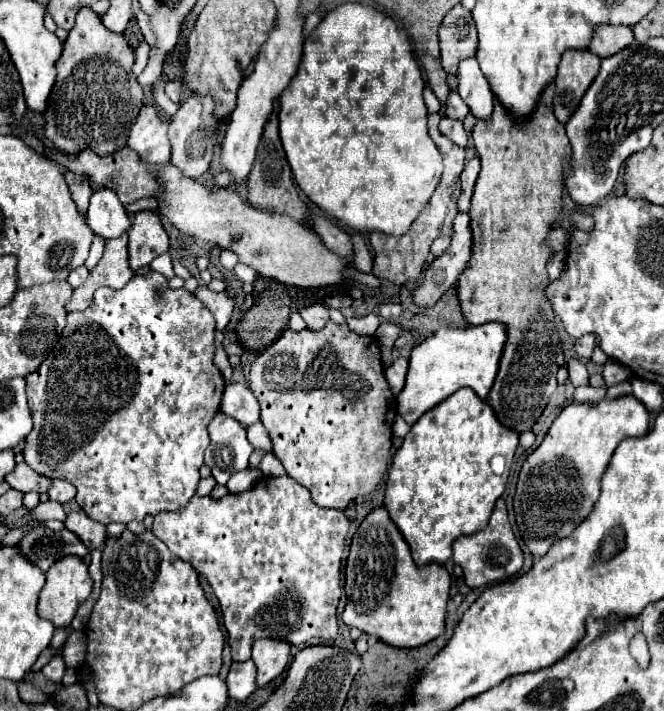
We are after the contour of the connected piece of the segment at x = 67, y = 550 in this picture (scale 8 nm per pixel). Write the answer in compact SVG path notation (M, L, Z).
M50 528L32 532L28 536L24 536L18 546L22 548L22 552L28 556L30 562L34 562L36 566L40 566L44 572L48 572L48 568L62 556L74 554L74 556L88 556L90 550L84 546L84 542L80 542L80 538L76 538L76 534L72 534L70 530L60 530L54 532Z

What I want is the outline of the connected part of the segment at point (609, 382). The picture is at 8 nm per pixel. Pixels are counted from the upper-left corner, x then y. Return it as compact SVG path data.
M610 358L606 360L604 370L602 370L602 378L604 378L606 386L614 386L614 384L626 380L626 378L630 378L630 374L632 374L632 372L630 372L626 366L622 366L622 364L618 364L618 362L610 360Z

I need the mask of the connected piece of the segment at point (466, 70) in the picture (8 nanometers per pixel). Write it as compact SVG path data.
M476 56L460 60L456 78L458 78L458 94L464 98L470 112L476 118L484 118L484 120L490 118L494 98L490 84L478 66Z

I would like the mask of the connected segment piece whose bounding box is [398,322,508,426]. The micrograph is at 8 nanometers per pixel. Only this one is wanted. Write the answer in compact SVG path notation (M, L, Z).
M488 322L482 326L454 328L444 326L416 346L410 354L410 368L406 376L406 386L398 396L398 414L412 426L422 414L444 402L456 390L468 386L482 400L488 396L492 382L498 374L498 364L504 352L506 326L500 322Z

